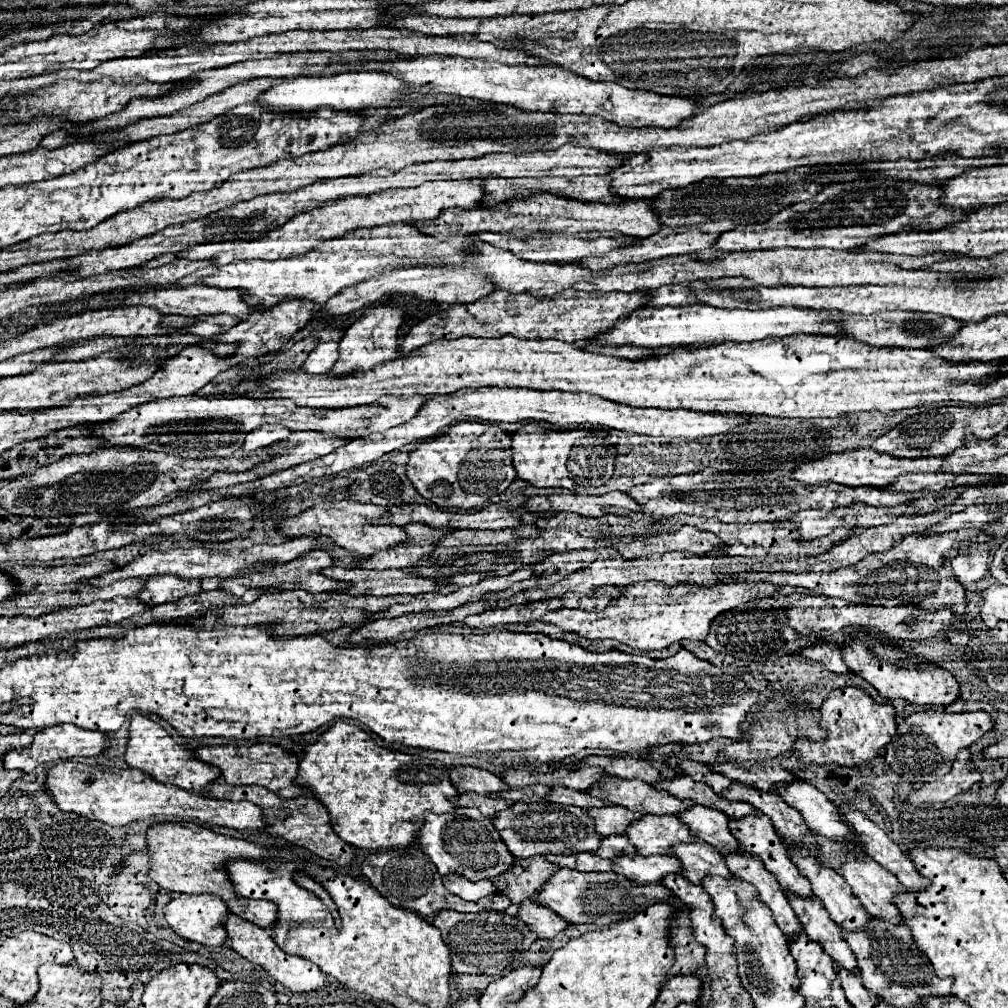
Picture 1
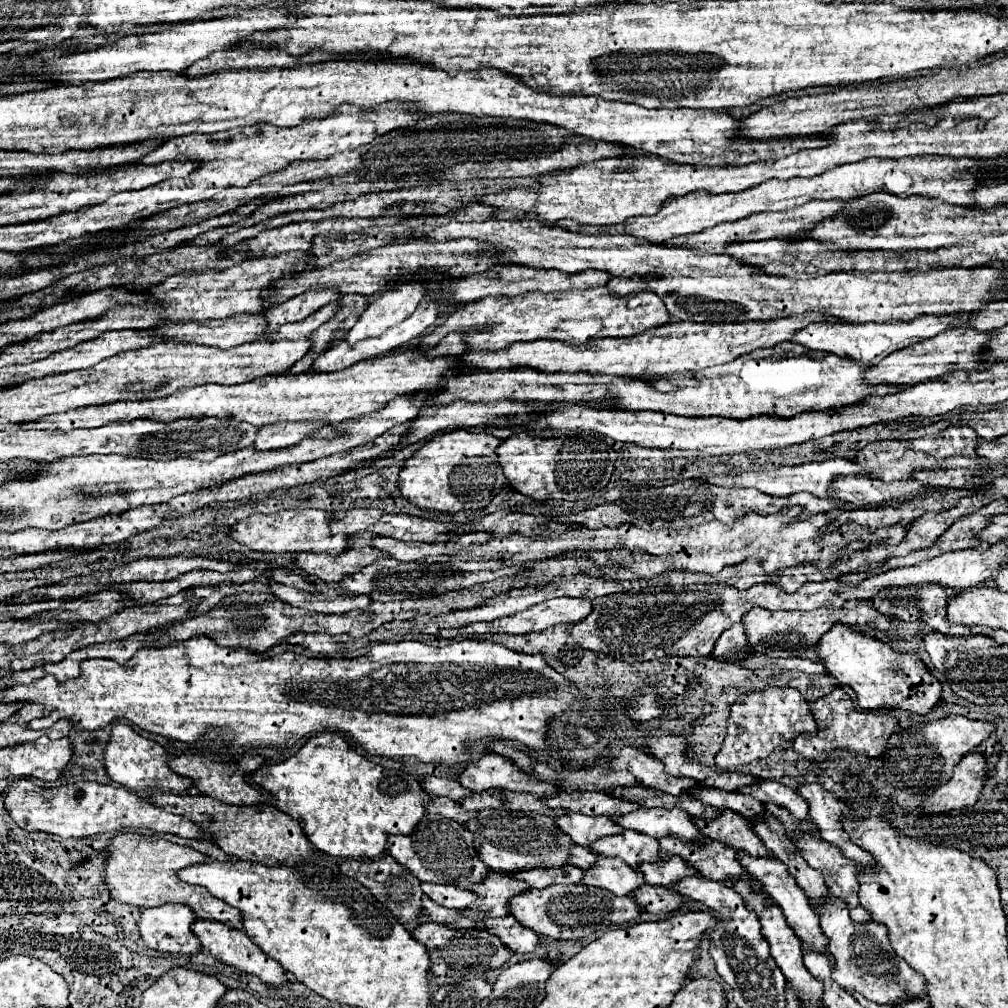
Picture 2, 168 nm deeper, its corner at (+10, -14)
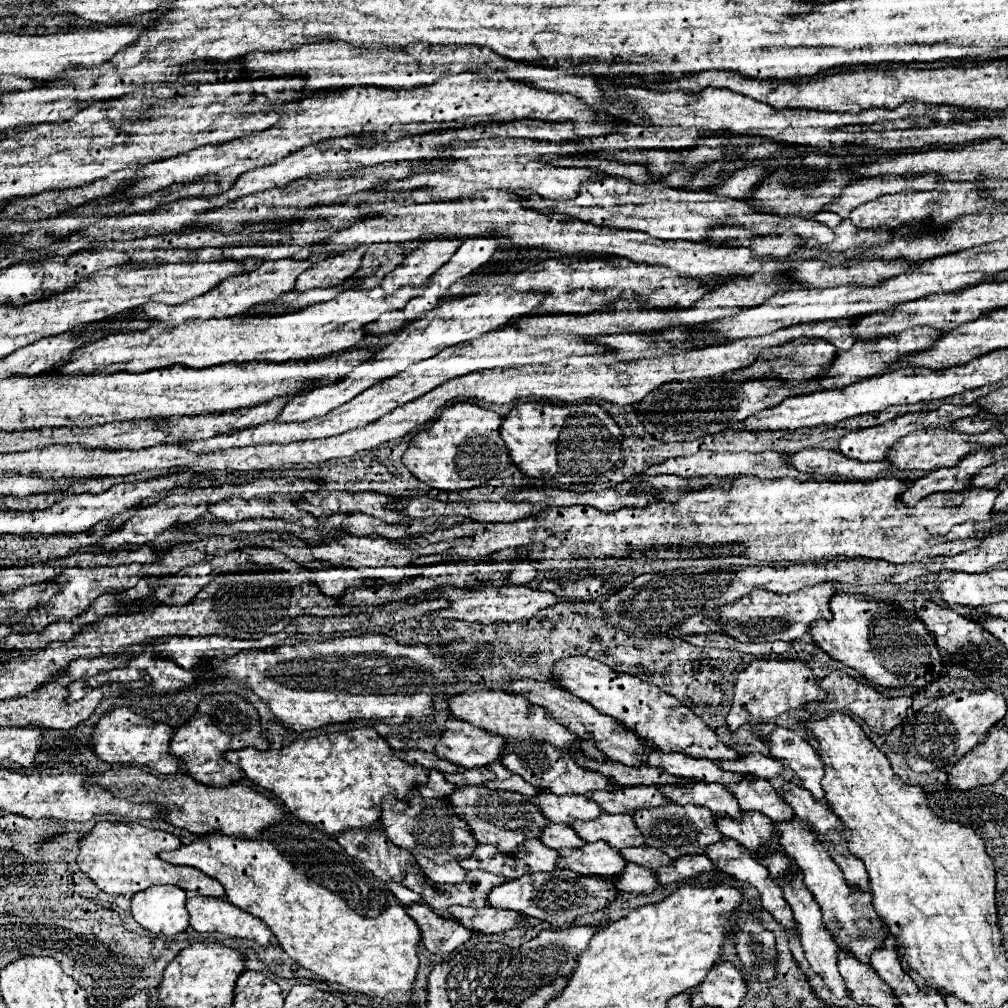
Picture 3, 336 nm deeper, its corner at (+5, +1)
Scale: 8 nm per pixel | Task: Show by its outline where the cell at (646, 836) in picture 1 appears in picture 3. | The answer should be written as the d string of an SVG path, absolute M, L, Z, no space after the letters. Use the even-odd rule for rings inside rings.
M602 812L596 820L574 822L572 830L576 832L578 838L582 838L586 842L604 840L616 850L644 844L642 842L642 834L638 832L638 828L636 828L636 824L634 824L630 814L608 814L608 812Z

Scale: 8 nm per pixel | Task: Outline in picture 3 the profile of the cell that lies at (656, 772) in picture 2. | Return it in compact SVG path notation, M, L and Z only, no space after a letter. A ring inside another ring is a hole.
M520 678L520 680L512 680L504 686L504 690L512 692L512 694L528 694L528 700L532 706L540 706L546 712L550 712L552 718L556 718L560 724L564 724L570 732L574 732L580 740L594 740L594 746L610 760L618 760L626 766L640 766L642 764L642 754L648 752L648 748L640 742L640 738L630 732L628 728L620 726L614 718L600 714L594 706L586 704L584 700L580 700L578 696L562 690L556 684L550 682L536 682L534 678Z

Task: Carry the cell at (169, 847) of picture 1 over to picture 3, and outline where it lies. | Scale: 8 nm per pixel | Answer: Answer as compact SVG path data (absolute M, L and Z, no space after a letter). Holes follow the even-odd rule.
M96 822L94 828L78 842L78 866L80 870L104 892L108 894L128 894L140 892L142 888L154 884L174 884L186 892L196 892L200 896L224 898L222 886L198 869L188 866L172 866L158 858L158 850L178 848L180 840L168 832L150 830L136 822Z

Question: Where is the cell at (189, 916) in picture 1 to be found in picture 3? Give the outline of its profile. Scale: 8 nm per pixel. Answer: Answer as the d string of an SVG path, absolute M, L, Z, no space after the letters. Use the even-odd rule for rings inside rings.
M152 886L132 896L130 912L134 920L154 932L174 936L190 924L186 912L186 892L174 886Z

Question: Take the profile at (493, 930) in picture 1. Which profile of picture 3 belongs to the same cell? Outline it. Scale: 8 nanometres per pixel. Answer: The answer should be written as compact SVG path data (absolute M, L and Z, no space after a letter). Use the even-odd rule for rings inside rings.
M410 904L406 910L420 928L420 942L432 954L450 954L472 936L468 928L452 918L440 918L426 904Z

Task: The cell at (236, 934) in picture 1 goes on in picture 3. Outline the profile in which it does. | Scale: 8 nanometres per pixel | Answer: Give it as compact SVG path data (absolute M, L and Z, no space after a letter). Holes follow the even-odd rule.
M188 896L186 910L190 914L190 926L196 932L222 932L234 938L256 940L262 946L272 940L272 932L262 920L232 906L224 898Z

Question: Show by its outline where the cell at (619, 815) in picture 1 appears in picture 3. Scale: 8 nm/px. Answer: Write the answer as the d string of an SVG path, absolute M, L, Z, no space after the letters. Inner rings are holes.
M540 792L528 802L536 804L538 810L548 818L550 822L564 822L572 824L574 820L594 820L602 810L598 804L594 804L586 796L554 796L552 792Z

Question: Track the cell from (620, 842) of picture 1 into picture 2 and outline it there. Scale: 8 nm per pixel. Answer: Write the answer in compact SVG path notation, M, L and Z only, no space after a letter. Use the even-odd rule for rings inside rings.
M573 845L573 847L571 847L571 859L569 859L569 863L575 865L575 867L589 869L589 867L593 867L599 859L601 859L601 855L593 853L593 851L587 849L587 847L581 847L581 845Z

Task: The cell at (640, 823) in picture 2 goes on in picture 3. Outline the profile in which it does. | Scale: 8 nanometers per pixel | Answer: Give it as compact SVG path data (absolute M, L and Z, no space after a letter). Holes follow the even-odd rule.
M626 786L614 792L594 792L590 800L594 800L608 814L632 814L640 808L668 804L668 800L660 794L658 788L642 786Z

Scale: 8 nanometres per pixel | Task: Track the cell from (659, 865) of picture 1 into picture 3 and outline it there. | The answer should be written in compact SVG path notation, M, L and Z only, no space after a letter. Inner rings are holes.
M598 840L592 844L584 844L582 848L562 848L558 852L556 868L568 868L576 874L584 876L616 876L622 872L626 862L620 852L610 848L606 842Z

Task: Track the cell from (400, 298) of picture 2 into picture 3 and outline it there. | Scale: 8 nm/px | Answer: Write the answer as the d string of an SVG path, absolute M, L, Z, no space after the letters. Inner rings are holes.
M426 240L416 250L406 254L404 262L396 266L384 280L382 288L384 292L394 292L402 286L424 286L428 278L442 268L454 252L460 248L460 240Z

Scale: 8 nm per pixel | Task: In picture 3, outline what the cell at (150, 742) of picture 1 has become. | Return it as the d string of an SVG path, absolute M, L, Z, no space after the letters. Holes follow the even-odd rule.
M122 706L106 712L98 720L92 734L92 748L94 754L108 764L126 764L126 766L138 764L138 766L148 766L158 774L174 774L178 772L178 760L168 752L172 734L174 730L168 724L154 722L144 714L138 714L132 708Z

